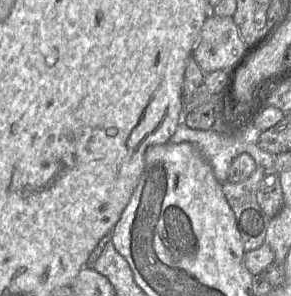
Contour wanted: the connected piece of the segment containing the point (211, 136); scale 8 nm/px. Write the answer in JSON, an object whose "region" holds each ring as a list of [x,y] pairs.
{"region":[[[184,122],[178,123],[169,142],[179,144],[189,142],[194,145],[209,162],[216,179],[220,183],[228,181],[229,168],[234,158],[242,153],[249,154],[257,166],[265,170],[274,169],[274,156],[261,150],[256,143],[243,139],[242,131],[232,131],[216,125],[209,130],[192,129]]]}

